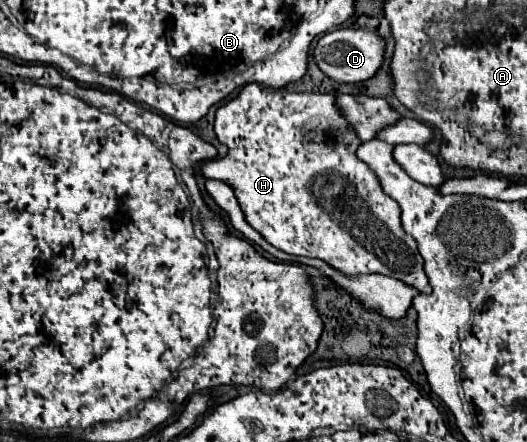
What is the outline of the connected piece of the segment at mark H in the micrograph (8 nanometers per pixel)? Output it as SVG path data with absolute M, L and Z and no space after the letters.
M247 84L243 86L243 90L229 102L221 104L217 108L215 114L215 134L219 138L219 142L229 146L229 154L221 160L213 160L213 162L205 162L203 164L203 176L205 178L215 178L215 180L225 180L227 184L231 184L235 188L235 196L239 198L239 204L245 212L247 222L259 230L263 234L265 240L269 240L275 248L289 252L289 254L297 254L297 256L309 256L309 258L321 258L325 262L329 262L331 266L335 266L337 270L341 270L343 274L365 274L365 272L379 272L385 276L393 276L397 280L403 280L415 288L419 288L419 292L431 294L431 284L427 274L423 272L423 260L419 256L417 244L411 236L405 234L405 230L401 228L401 220L399 220L399 204L387 196L377 178L373 176L371 170L367 170L367 164L363 164L357 156L355 150L359 146L359 138L347 128L347 122L343 120L343 116L339 114L339 110L335 108L335 96L333 94L311 92L311 93L297 93L288 92L284 90L274 90L257 86L257 84Z

